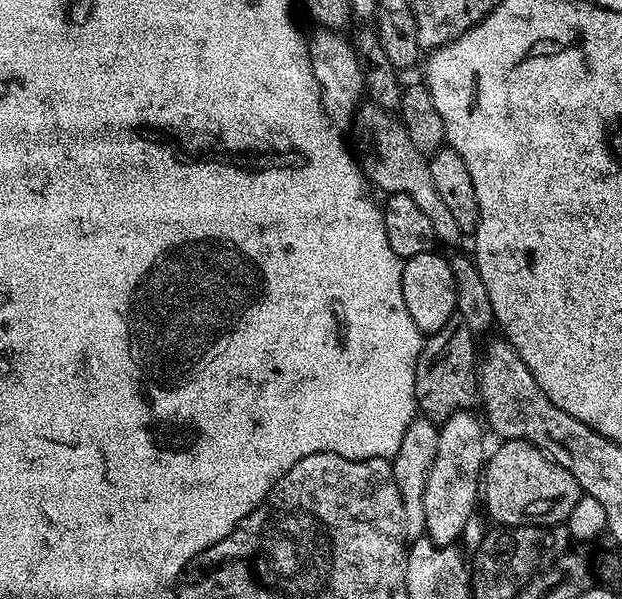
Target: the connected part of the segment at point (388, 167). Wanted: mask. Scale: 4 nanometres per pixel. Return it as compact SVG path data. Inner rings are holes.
M365 102L357 109L357 114L351 121L352 128L355 135L361 136L357 140L356 151L359 153L359 167L366 181L374 189L382 188L382 193L398 192L407 194L407 198L415 198L415 206L419 206L419 210L427 214L431 226L435 226L438 241L459 243L463 239L459 222L455 222L451 210L447 210L435 181L431 179L428 159L422 152L415 150L415 145L411 143L411 138L400 119L392 111L372 102Z

